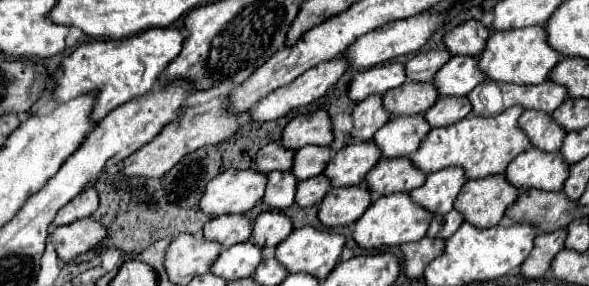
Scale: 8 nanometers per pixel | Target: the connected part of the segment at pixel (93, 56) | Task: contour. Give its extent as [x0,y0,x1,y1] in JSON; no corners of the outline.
[51,28,183,122]

